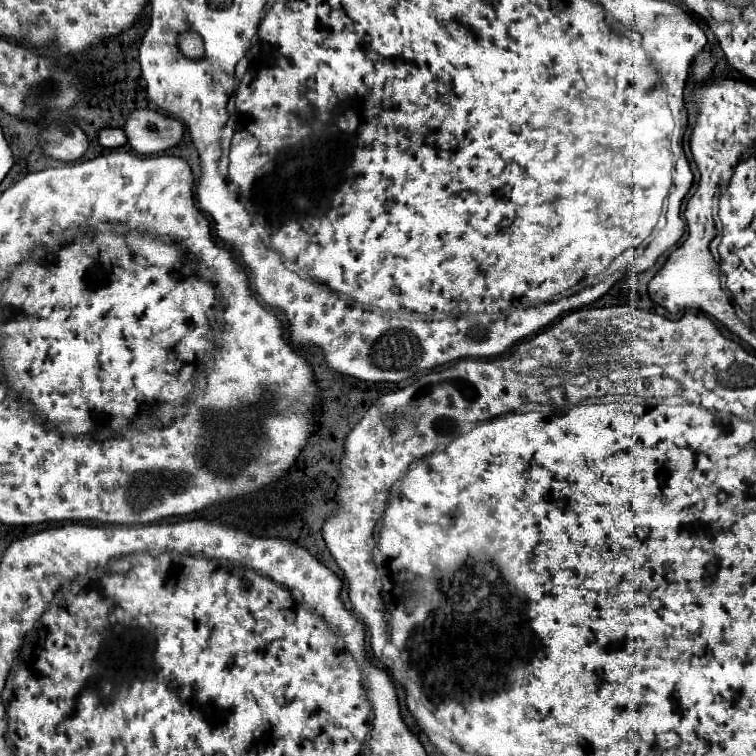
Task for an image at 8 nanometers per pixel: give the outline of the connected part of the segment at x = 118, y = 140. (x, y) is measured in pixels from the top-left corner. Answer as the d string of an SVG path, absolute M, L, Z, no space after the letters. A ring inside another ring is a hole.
M107 127L107 129L101 129L99 135L97 135L97 141L99 145L107 147L107 149L119 149L127 143L127 137L121 129L113 129L113 127Z

